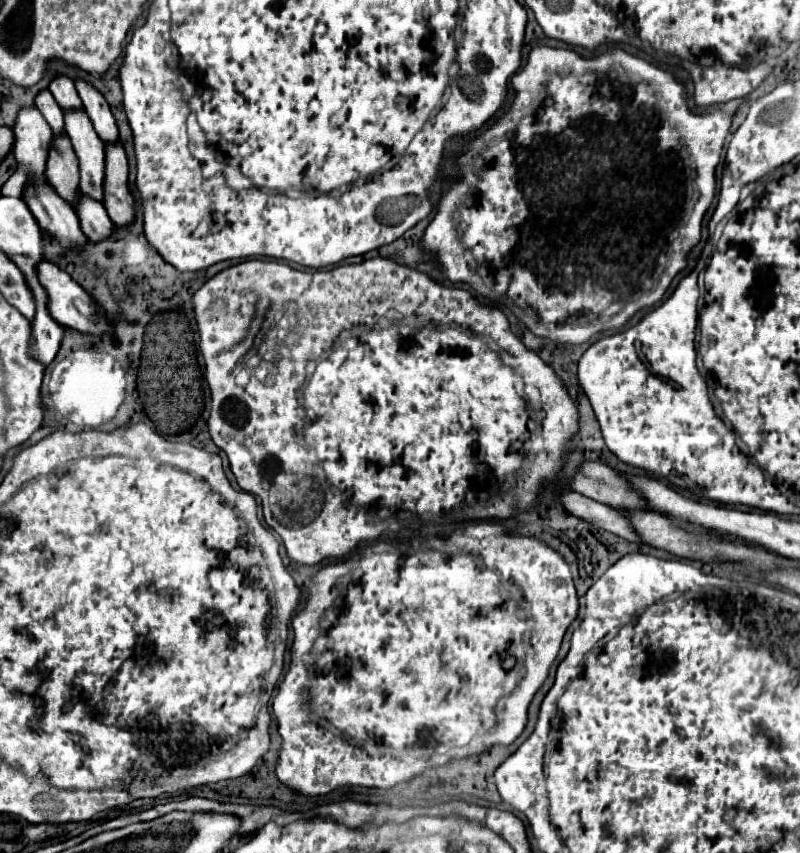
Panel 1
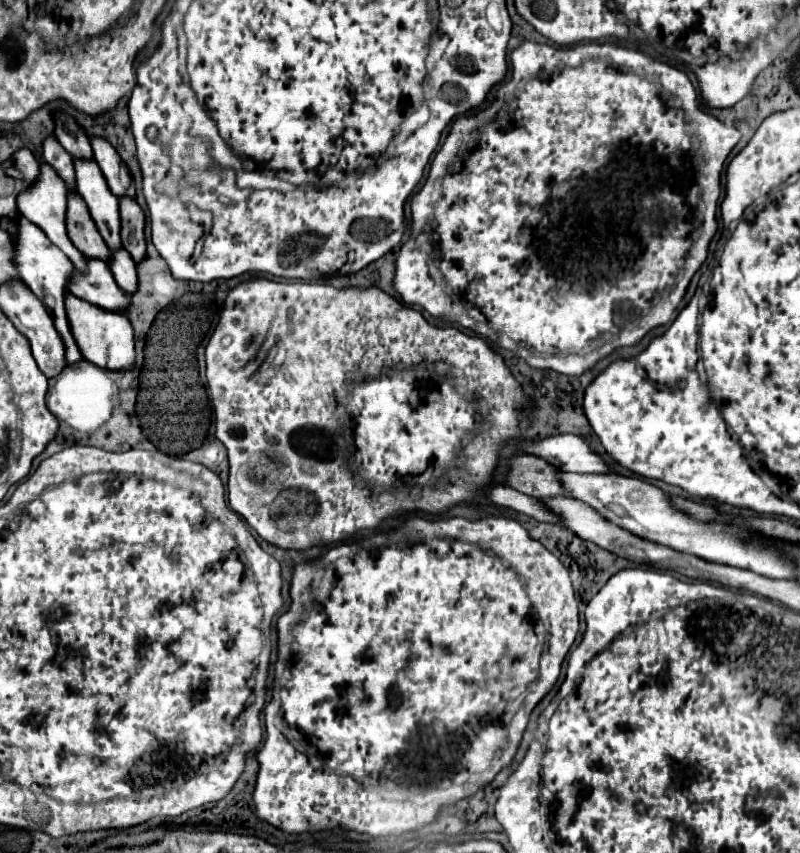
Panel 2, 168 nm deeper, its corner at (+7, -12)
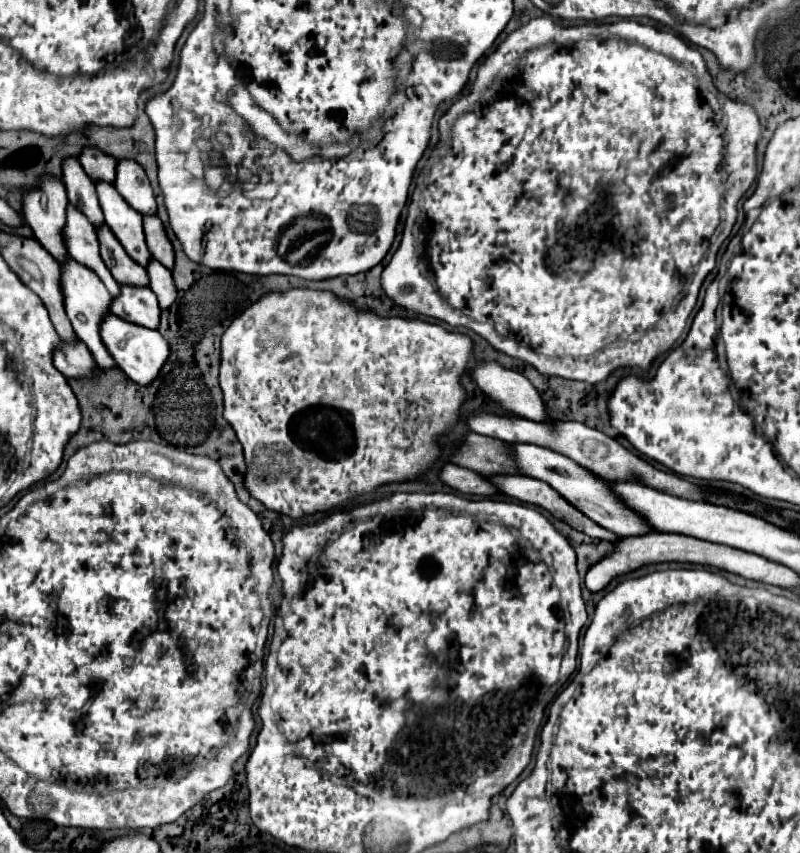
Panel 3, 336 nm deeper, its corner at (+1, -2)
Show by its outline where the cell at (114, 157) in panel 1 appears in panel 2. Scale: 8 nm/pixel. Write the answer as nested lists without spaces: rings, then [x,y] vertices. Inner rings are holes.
[[[128,197],[120,199],[120,215],[122,215],[122,243],[124,249],[132,255],[134,261],[144,261],[146,257],[146,219],[140,205]]]

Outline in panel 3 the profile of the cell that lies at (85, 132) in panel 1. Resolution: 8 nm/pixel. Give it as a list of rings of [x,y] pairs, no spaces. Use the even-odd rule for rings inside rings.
[[[96,183],[100,207],[104,211],[104,221],[116,235],[116,239],[122,243],[126,253],[140,265],[146,267],[146,259],[152,259],[146,243],[144,243],[144,231],[142,231],[142,215],[134,211],[134,207],[128,207],[128,203],[114,191],[112,183]]]

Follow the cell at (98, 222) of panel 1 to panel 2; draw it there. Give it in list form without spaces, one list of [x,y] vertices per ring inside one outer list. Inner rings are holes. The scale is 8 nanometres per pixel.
[[[118,249],[112,251],[112,259],[108,263],[110,271],[116,277],[116,283],[126,291],[126,293],[136,293],[136,285],[138,285],[138,277],[136,277],[136,261],[130,257],[128,251]]]

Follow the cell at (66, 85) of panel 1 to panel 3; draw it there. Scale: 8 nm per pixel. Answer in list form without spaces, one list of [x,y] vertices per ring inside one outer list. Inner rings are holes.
[[[86,147],[80,153],[80,163],[86,169],[86,173],[90,175],[92,181],[108,181],[114,183],[114,167],[116,167],[116,159],[102,153],[96,147]]]

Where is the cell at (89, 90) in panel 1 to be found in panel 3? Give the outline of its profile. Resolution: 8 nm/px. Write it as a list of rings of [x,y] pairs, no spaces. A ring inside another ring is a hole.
[[[120,159],[118,161],[114,187],[142,215],[156,213],[156,201],[154,201],[152,187],[144,175],[144,169],[134,159]]]

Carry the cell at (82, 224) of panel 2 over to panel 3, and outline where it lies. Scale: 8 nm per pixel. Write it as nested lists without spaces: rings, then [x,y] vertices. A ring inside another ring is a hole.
[[[104,223],[98,227],[98,233],[104,235],[104,241],[100,241],[100,257],[110,269],[112,277],[118,283],[126,285],[146,285],[146,269],[134,263],[134,259],[130,259],[130,255],[122,251],[122,245],[118,243],[118,239],[114,239],[110,227],[106,227]]]

